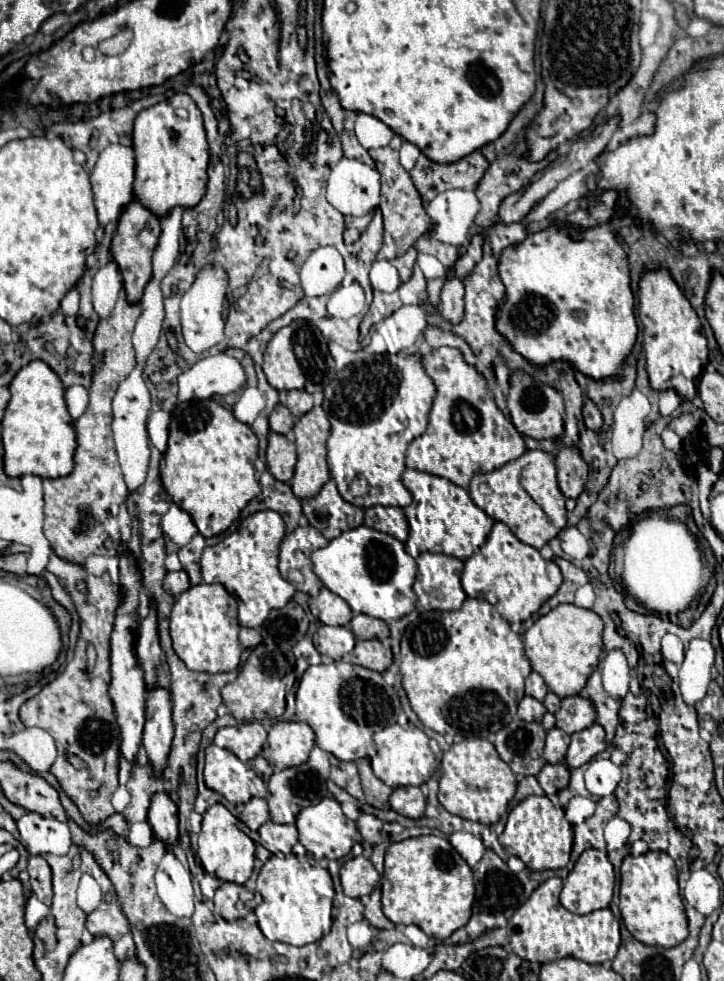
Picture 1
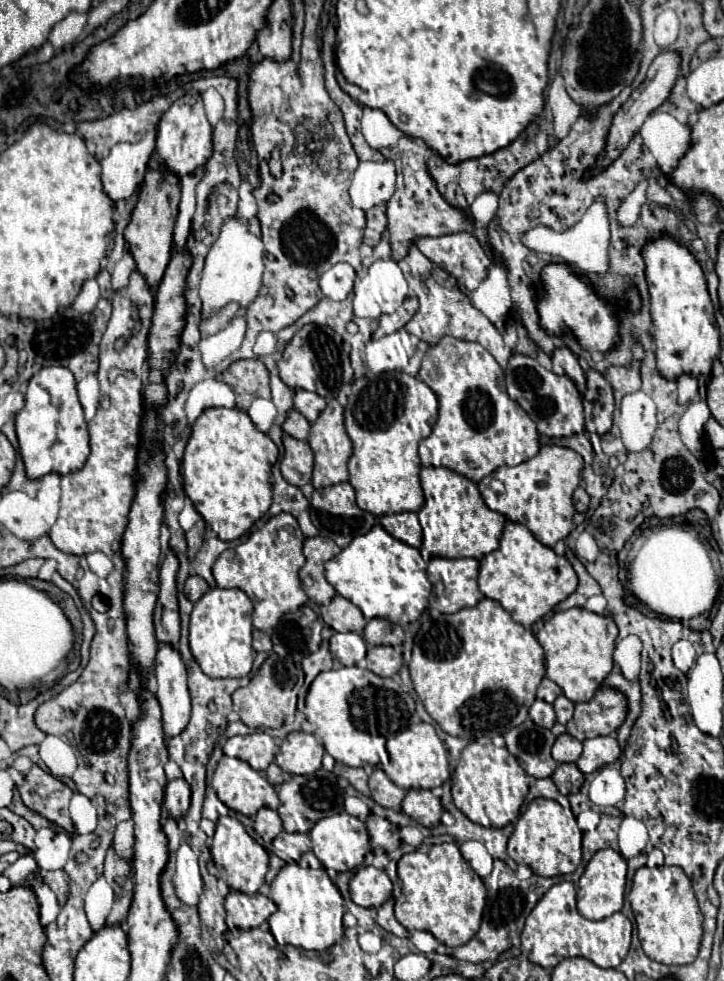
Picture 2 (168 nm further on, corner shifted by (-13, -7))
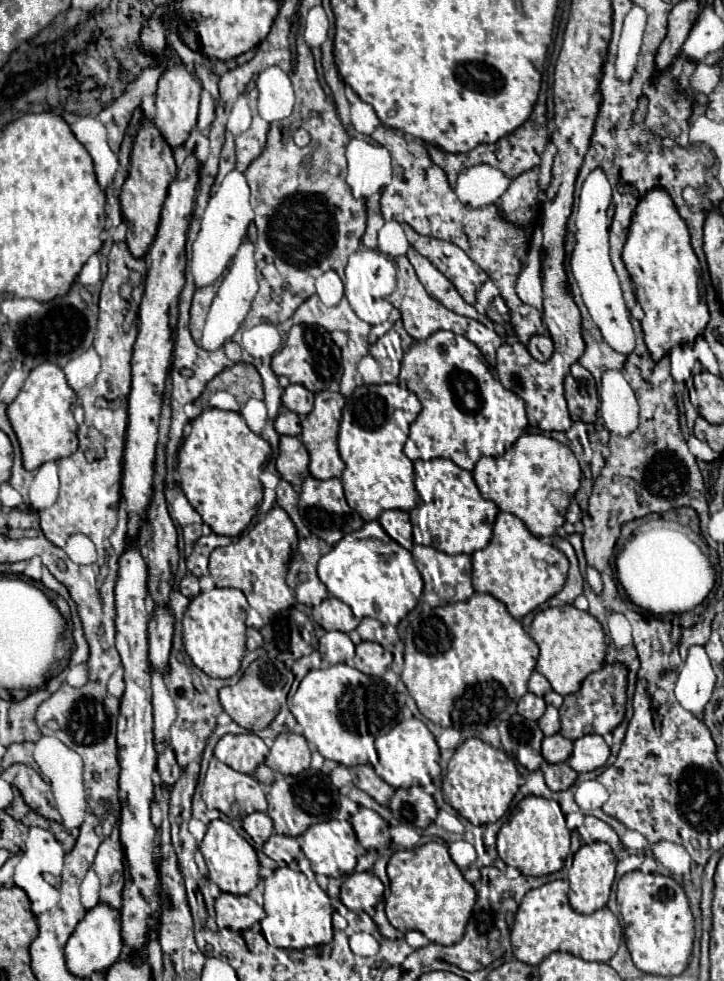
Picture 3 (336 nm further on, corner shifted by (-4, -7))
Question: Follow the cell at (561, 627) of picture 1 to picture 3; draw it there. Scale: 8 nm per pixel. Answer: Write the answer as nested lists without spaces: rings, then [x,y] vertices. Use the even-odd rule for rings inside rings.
[[[571,604],[541,610],[533,618],[529,634],[541,650],[541,656],[537,662],[537,672],[541,672],[549,680],[553,690],[561,696],[575,694],[581,688],[581,682],[591,672],[595,672],[603,666],[607,642],[605,642],[605,632],[603,632],[601,624],[589,612],[577,610]]]

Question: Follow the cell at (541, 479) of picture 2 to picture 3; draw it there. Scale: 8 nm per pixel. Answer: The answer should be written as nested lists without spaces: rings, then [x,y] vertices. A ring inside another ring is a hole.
[[[523,434],[503,456],[483,456],[473,470],[473,478],[485,500],[493,500],[501,512],[515,514],[533,536],[543,538],[553,536],[565,524],[565,512],[579,488],[581,470],[565,444],[543,434]]]

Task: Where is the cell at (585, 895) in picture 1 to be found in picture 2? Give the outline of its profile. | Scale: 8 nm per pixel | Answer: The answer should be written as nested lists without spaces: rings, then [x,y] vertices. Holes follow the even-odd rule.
[[[598,850],[578,882],[578,912],[590,920],[602,920],[622,910],[626,888],[626,860],[616,850]]]

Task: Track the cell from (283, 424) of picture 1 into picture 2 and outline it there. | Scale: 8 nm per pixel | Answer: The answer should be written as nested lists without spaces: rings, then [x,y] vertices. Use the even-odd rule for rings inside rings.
[[[290,410],[284,424],[282,424],[282,430],[286,434],[290,434],[292,438],[298,438],[298,440],[306,440],[308,436],[308,430],[310,430],[310,422],[298,412],[298,410]]]

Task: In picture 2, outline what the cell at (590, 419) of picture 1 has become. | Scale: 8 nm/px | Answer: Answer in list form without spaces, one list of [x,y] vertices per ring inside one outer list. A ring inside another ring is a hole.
[[[586,370],[586,392],[584,392],[584,414],[586,430],[606,434],[612,426],[614,396],[610,382],[596,370]]]

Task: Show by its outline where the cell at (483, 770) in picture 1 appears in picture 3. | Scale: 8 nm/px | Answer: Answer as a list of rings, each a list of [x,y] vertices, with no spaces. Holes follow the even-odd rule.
[[[479,738],[465,740],[453,754],[443,778],[443,794],[447,802],[473,826],[497,822],[507,810],[521,786],[521,774],[503,750],[495,750]]]

